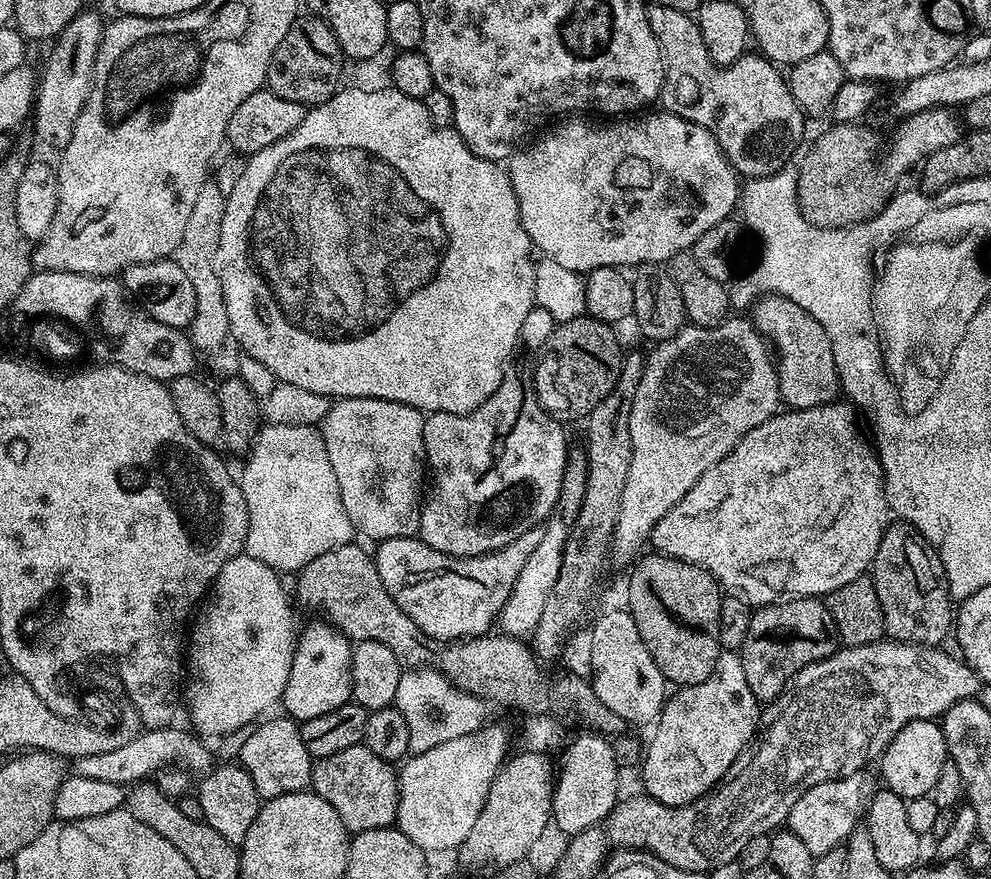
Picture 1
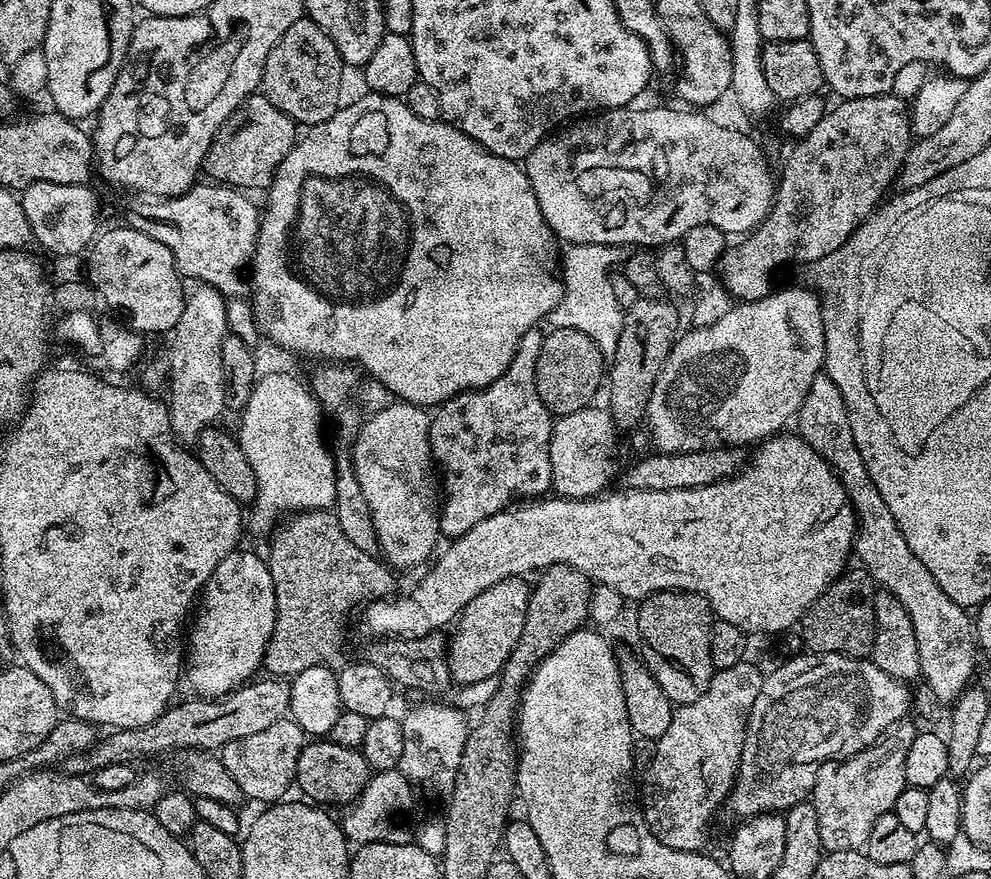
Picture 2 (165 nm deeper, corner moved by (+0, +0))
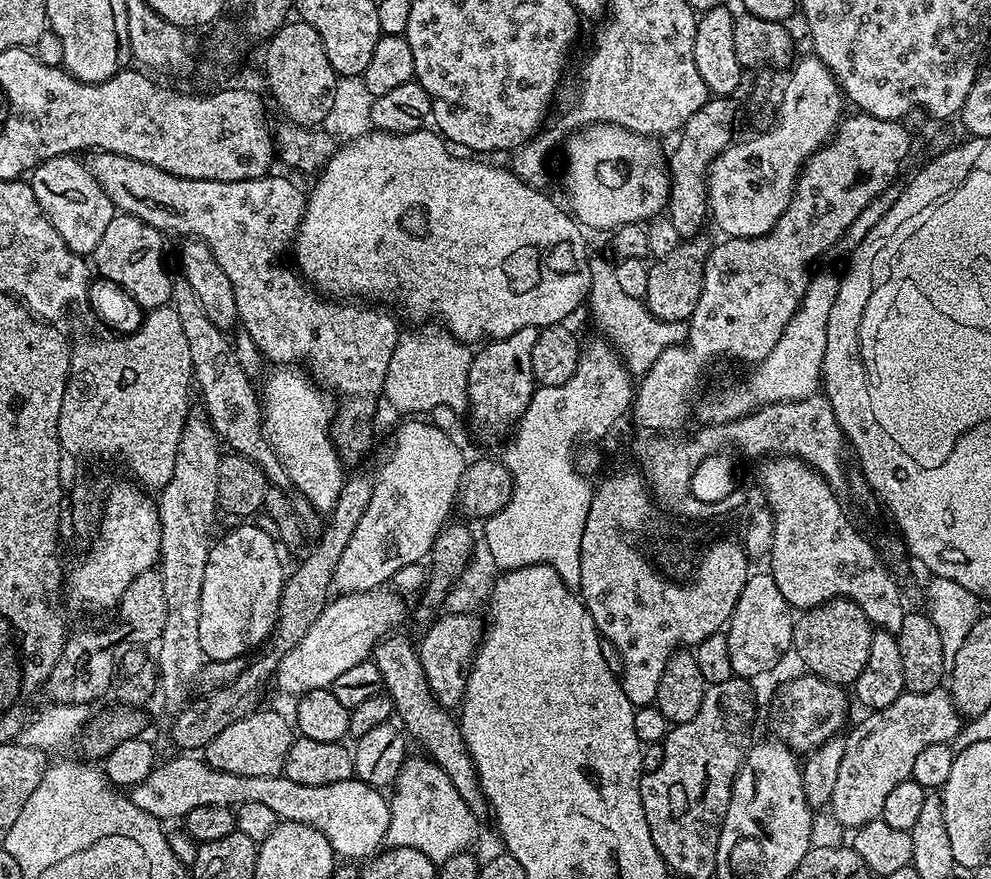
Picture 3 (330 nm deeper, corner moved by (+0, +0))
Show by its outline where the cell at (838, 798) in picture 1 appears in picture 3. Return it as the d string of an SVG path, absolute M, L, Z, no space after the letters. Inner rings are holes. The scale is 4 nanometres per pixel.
M943 687L929 693L905 691L890 706L869 711L867 715L852 733L847 733L846 750L830 805L837 822L849 830L879 820L890 790L894 790L898 782L911 780L918 753L926 750L926 746L949 743L962 727L962 717L954 706L951 691Z

